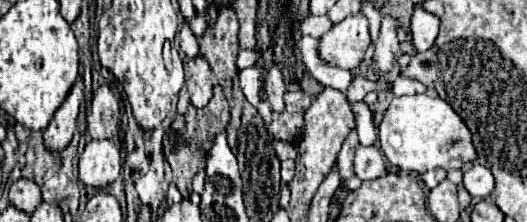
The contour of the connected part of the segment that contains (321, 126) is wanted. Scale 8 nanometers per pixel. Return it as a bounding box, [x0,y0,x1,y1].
[291,88,355,202]

